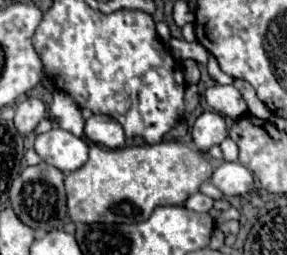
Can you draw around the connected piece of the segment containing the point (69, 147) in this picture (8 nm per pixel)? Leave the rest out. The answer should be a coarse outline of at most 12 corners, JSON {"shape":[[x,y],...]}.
{"shape":[[60,127],[38,135],[42,161],[62,173],[80,169],[88,143]]}

